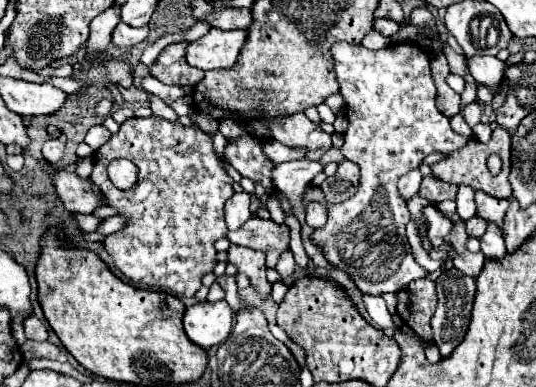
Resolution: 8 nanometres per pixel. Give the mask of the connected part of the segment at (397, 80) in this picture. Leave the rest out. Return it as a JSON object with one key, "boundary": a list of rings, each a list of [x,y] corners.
{"boundary":[[[339,42],[333,46],[333,60],[337,82],[341,86],[341,96],[345,98],[345,116],[349,120],[349,128],[343,134],[343,152],[345,158],[351,158],[351,162],[361,168],[361,186],[359,192],[345,204],[327,204],[329,220],[325,228],[317,228],[311,234],[311,240],[315,244],[321,244],[325,258],[331,264],[343,268],[349,276],[353,276],[355,284],[363,294],[379,296],[385,292],[399,292],[401,288],[405,288],[405,284],[417,278],[425,278],[427,272],[411,256],[411,248],[405,236],[409,210],[397,192],[397,182],[403,172],[419,168],[427,154],[459,150],[469,142],[469,138],[457,134],[451,128],[449,118],[437,110],[437,88],[431,78],[431,58],[415,42],[395,42],[375,52],[367,50],[361,44],[353,46]]]}

